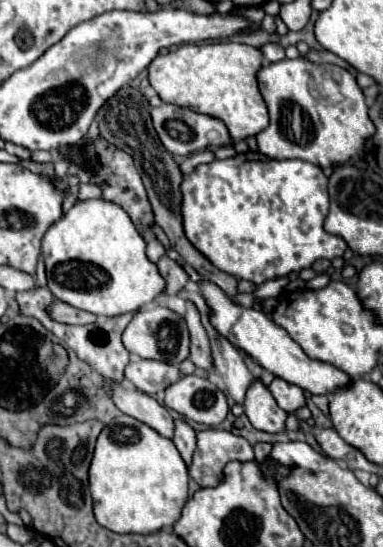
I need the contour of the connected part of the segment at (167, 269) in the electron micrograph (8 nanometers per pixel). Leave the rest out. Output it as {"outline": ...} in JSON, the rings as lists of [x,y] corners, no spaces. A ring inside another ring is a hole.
{"outline":[[[163,255],[163,257],[157,261],[157,269],[159,269],[161,277],[165,279],[165,293],[167,293],[167,295],[179,293],[179,291],[185,287],[185,283],[189,281],[187,273],[185,273],[173,259],[169,259],[167,255]]]}

